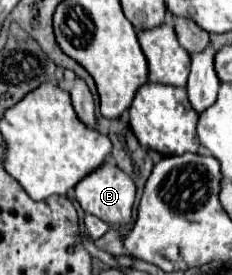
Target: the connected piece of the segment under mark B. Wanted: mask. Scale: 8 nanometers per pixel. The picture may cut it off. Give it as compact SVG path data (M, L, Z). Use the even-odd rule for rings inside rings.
M112 161L106 163L106 167L100 167L92 175L88 175L88 179L82 179L80 185L76 185L76 201L80 203L80 207L86 213L96 215L98 219L110 223L112 227L124 227L126 223L130 223L134 195L136 187L132 179L126 173L122 173Z

